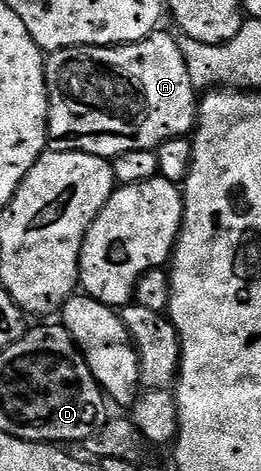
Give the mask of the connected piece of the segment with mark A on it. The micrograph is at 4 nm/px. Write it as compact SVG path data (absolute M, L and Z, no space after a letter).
M156 32L144 41L135 42L134 45L78 45L72 49L54 50L46 58L47 97L51 100L51 106L47 112L47 135L50 148L54 152L88 153L89 155L114 159L125 155L129 151L158 150L159 146L164 145L166 141L172 141L178 137L187 137L196 128L200 103L200 98L195 97L197 87L189 75L189 67L185 63L183 52L179 50L178 40L174 36L171 38L169 34L163 32Z

